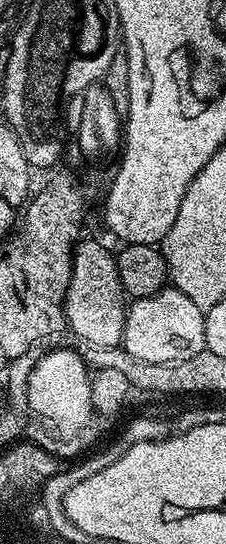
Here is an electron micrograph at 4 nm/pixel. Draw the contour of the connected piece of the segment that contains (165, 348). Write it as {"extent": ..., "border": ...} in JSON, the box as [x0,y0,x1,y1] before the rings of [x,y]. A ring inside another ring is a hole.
{"extent":[121,288,205,364],"border":[[[166,288],[155,292],[146,298],[135,298],[128,303],[125,312],[125,331],[121,337],[121,346],[128,357],[136,362],[167,364],[179,360],[191,360],[191,356],[202,354],[205,348],[205,311],[200,310],[191,300],[191,296],[183,296],[183,292],[176,288]]]}

